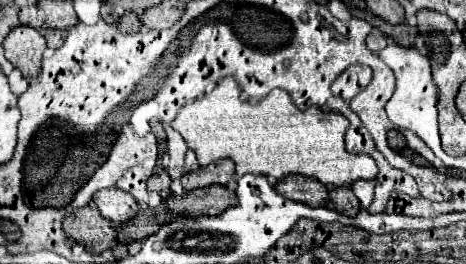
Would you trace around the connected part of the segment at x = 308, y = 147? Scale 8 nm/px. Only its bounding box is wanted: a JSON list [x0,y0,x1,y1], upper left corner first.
[172,78,378,186]

